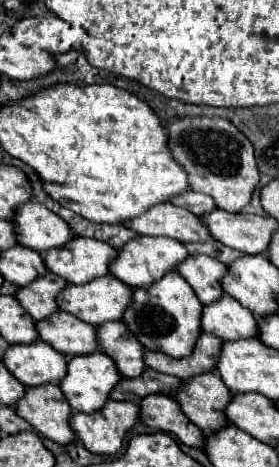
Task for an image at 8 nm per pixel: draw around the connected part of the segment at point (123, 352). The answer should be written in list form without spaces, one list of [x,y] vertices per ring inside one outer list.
[[[107,322],[101,324],[95,332],[99,348],[113,358],[119,374],[123,378],[139,376],[143,372],[143,352],[145,348],[127,332],[127,326],[123,322]]]

